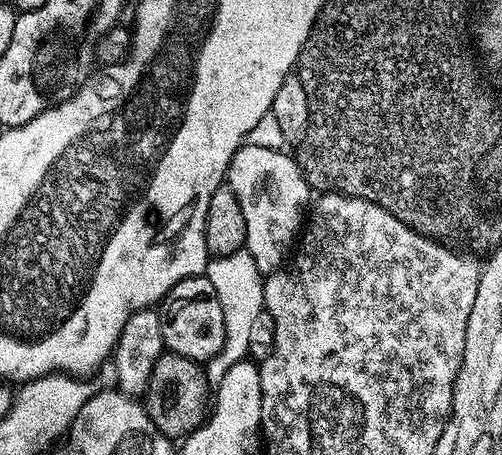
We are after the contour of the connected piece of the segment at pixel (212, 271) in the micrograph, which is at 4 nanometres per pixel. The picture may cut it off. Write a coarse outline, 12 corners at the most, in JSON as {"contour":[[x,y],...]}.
{"contour":[[247,249],[209,258],[226,337],[209,384],[249,358],[264,281]]}

